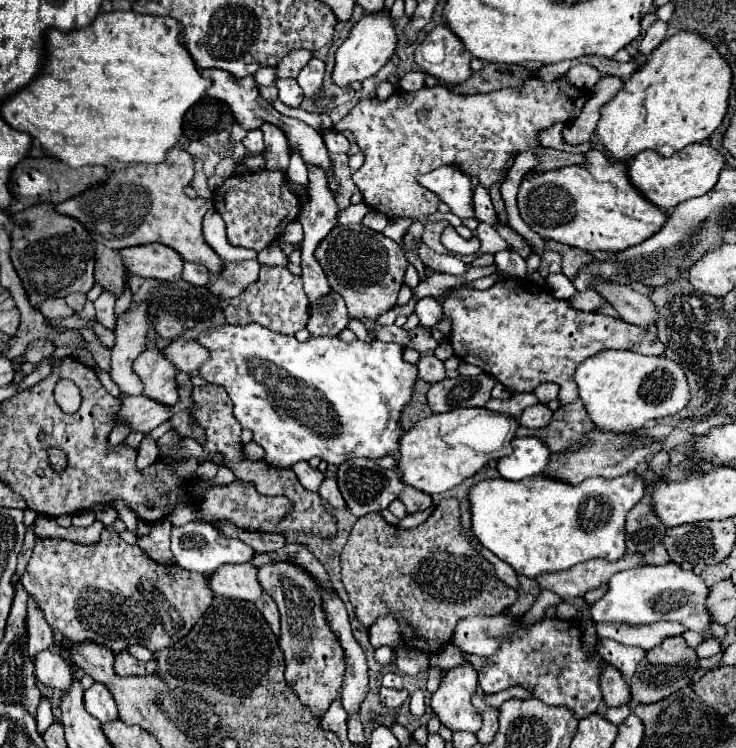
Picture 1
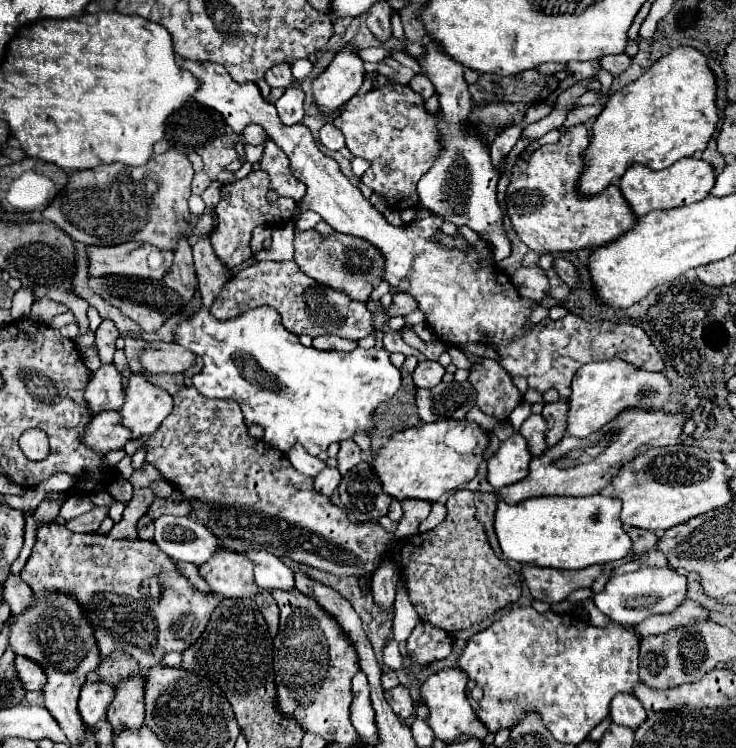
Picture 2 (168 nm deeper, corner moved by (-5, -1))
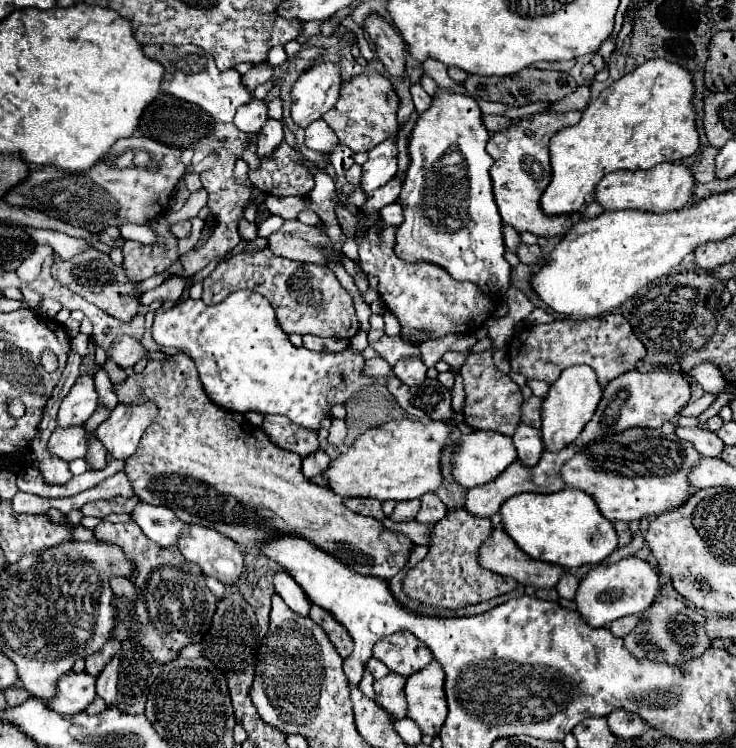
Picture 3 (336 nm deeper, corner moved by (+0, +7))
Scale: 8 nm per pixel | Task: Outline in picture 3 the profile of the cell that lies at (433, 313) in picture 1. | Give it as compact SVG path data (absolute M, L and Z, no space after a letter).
M385 313L385 333L387 335L399 335L401 333L401 323L397 323L397 317L393 313Z

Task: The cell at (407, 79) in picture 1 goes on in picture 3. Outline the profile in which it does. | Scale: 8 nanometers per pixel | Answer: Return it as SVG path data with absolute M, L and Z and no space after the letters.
M413 83L413 85L411 85L411 97L413 97L415 109L417 109L419 113L423 113L423 111L431 105L431 97L429 97L429 93L421 87L421 83Z

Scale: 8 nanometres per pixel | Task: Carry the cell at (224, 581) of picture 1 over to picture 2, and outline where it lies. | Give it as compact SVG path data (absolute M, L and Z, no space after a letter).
M218 547L218 551L198 567L198 571L212 591L224 597L254 597L258 593L252 561L242 553Z

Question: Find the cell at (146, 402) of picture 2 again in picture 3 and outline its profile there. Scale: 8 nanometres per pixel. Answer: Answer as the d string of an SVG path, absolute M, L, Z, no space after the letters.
M149 401L129 403L125 407L119 403L107 421L97 427L97 439L115 459L127 459L135 453L145 427L157 417L157 405Z

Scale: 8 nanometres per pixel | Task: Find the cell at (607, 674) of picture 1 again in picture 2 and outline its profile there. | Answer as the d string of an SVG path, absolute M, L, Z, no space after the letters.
M616 695L612 699L612 705L610 705L610 717L614 723L618 725L624 725L632 731L636 731L648 717L648 713L644 711L642 703L634 697L634 695Z

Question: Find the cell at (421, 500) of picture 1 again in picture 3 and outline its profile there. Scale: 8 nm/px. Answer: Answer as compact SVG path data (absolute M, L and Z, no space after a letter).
M409 499L405 503L397 503L395 505L395 511L389 515L393 521L413 521L417 511L421 507L421 501L419 499Z

